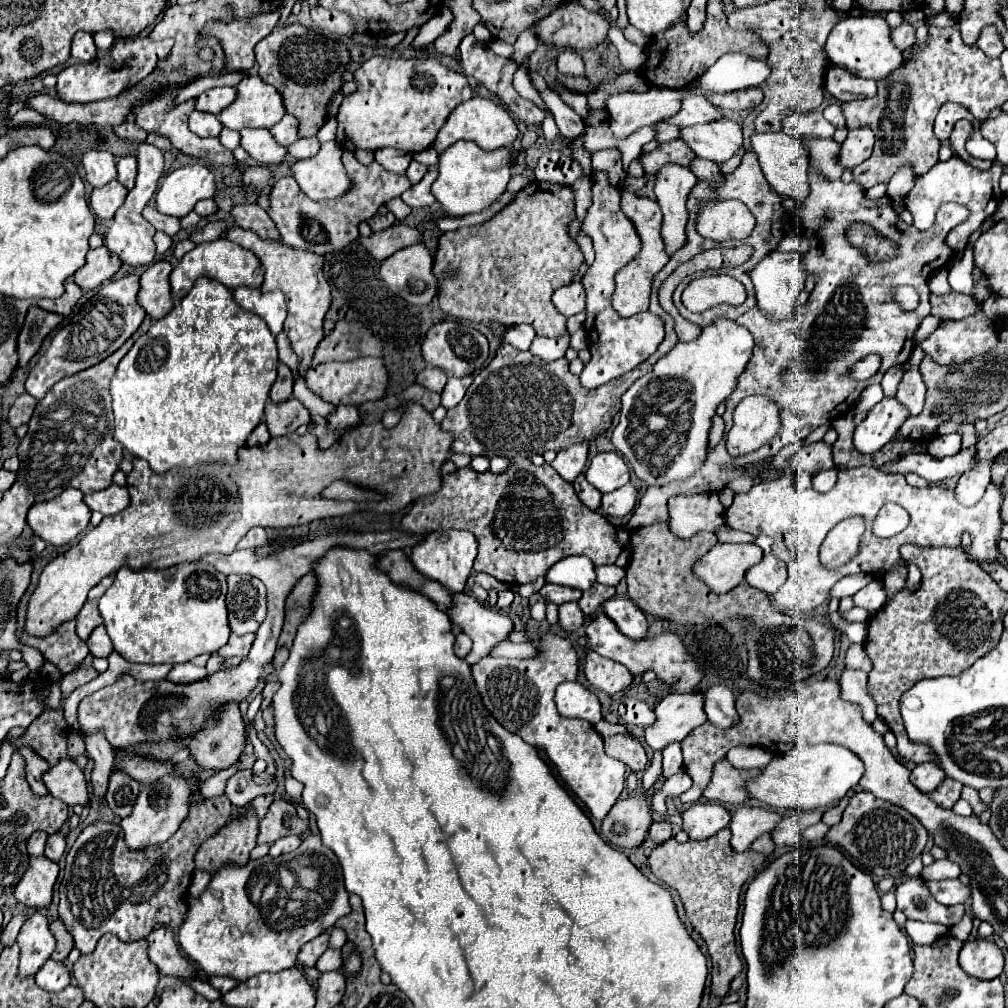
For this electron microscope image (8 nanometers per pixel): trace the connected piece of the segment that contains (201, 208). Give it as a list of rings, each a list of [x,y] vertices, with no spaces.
[[[212,198],[200,200],[200,202],[196,204],[194,212],[196,212],[196,214],[200,214],[200,216],[210,216],[210,214],[214,214],[214,212],[216,212],[216,202],[214,202]]]

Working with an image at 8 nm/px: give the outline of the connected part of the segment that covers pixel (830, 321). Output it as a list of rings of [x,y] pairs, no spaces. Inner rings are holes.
[[[814,166],[808,168],[808,180],[810,196],[804,206],[798,208],[798,214],[804,236],[810,242],[810,248],[804,254],[804,266],[806,272],[816,278],[816,286],[810,300],[806,304],[798,304],[792,320],[772,324],[758,308],[748,310],[736,320],[752,332],[756,346],[744,376],[740,376],[736,392],[726,400],[724,414],[728,432],[732,428],[732,412],[744,396],[768,396],[778,404],[784,418],[784,446],[806,438],[820,424],[834,420],[843,414],[843,408],[845,413],[854,408],[855,401],[866,386],[878,384],[890,366],[902,364],[902,354],[904,362],[908,362],[914,350],[914,332],[922,318],[930,314],[928,278],[952,258],[952,250],[944,244],[944,236],[970,216],[970,210],[962,204],[942,204],[934,226],[920,232],[900,220],[892,222],[892,216],[896,214],[890,206],[880,210],[878,206],[868,208],[866,192],[858,182],[844,184],[842,180],[828,180],[818,174]],[[856,220],[868,222],[876,228],[876,232],[896,240],[900,244],[896,260],[888,264],[868,264],[860,250],[852,248],[844,236],[846,226]],[[900,284],[908,284],[920,294],[916,310],[906,312],[892,298],[890,288]],[[870,354],[878,354],[882,358],[880,370],[868,380],[854,380],[850,376],[850,368]],[[820,400],[832,400],[832,404],[820,404]]]

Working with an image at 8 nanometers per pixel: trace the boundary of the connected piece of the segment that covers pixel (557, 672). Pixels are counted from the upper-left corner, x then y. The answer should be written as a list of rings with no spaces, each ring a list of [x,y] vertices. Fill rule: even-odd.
[[[540,632],[538,654],[534,658],[482,658],[472,664],[472,678],[486,710],[506,730],[518,734],[524,742],[536,746],[538,750],[544,750],[570,790],[588,806],[594,818],[602,820],[624,788],[626,766],[606,754],[602,736],[588,720],[564,718],[556,708],[556,686],[566,680],[576,680],[578,668],[580,658],[568,638],[552,632]]]

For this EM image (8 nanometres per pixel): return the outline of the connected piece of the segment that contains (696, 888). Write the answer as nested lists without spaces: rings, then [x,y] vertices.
[[[724,828],[704,842],[688,840],[688,842],[680,844],[674,838],[670,838],[668,842],[656,846],[648,858],[648,864],[650,864],[652,872],[656,874],[656,878],[660,878],[662,882],[666,882],[668,886],[678,890],[694,930],[698,930],[702,934],[702,938],[708,946],[710,958],[712,958],[710,990],[712,990],[712,994],[716,994],[720,998],[724,998],[728,994],[730,982],[742,970],[742,962],[736,952],[736,940],[734,940],[740,890],[746,884],[746,880],[754,878],[756,874],[760,874],[766,868],[766,856],[760,852],[754,852],[754,850],[732,852],[730,836],[732,836],[730,830]]]

